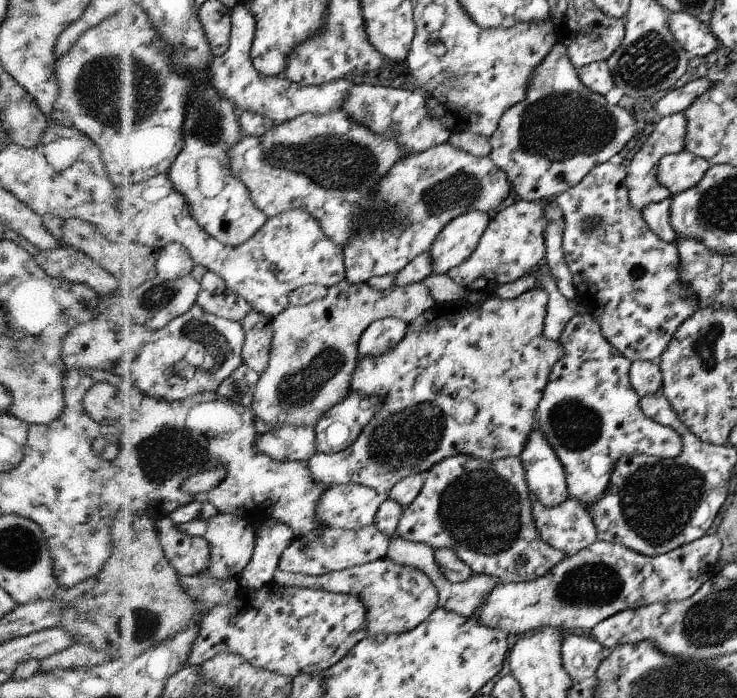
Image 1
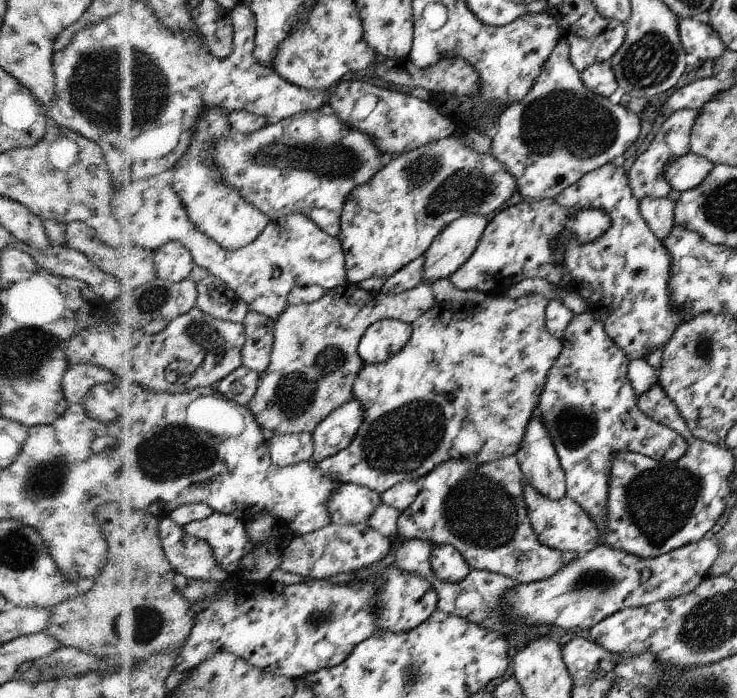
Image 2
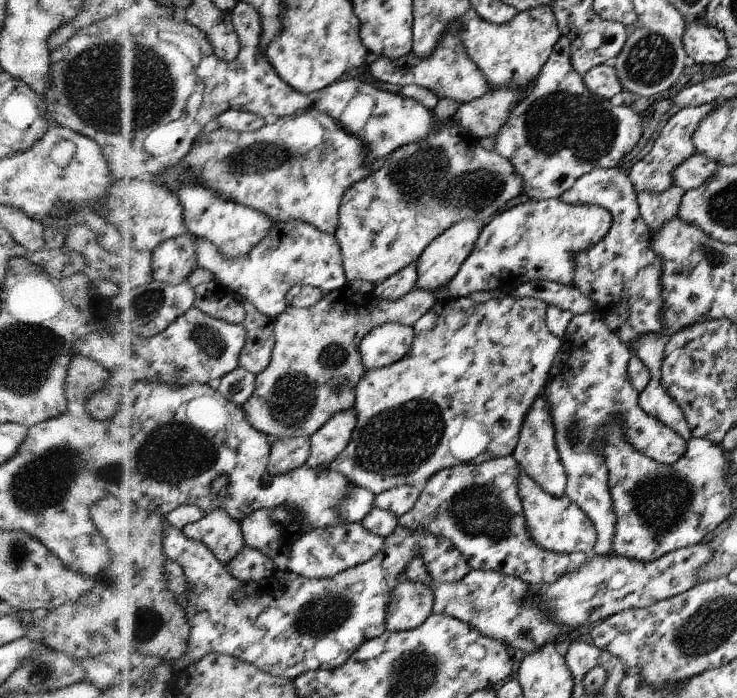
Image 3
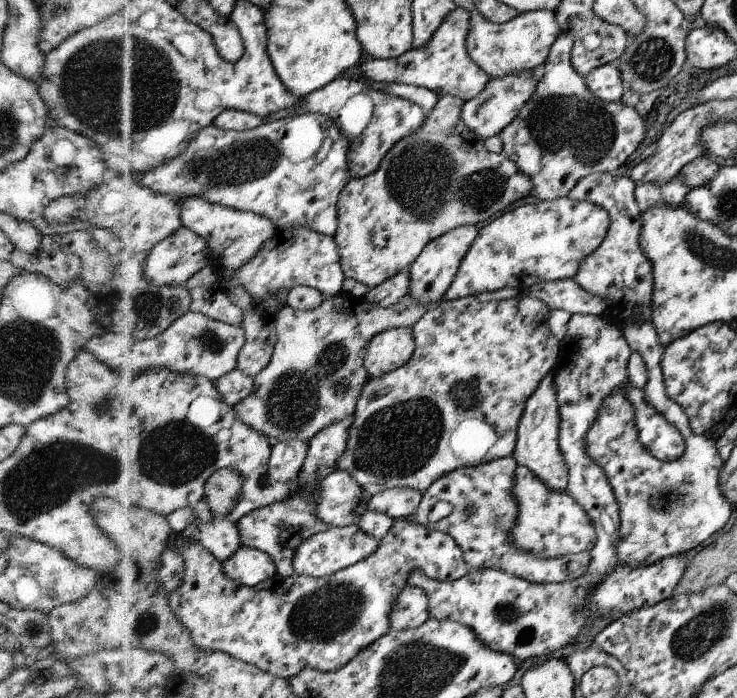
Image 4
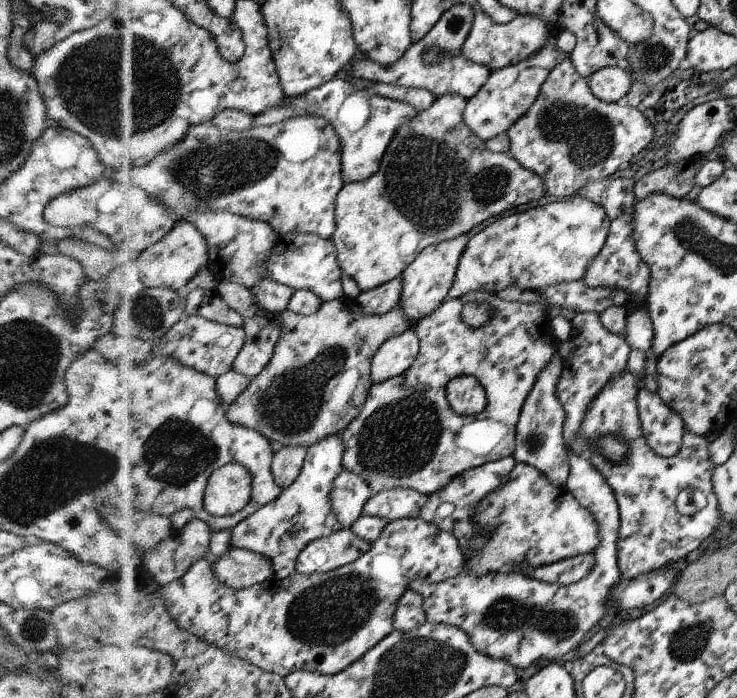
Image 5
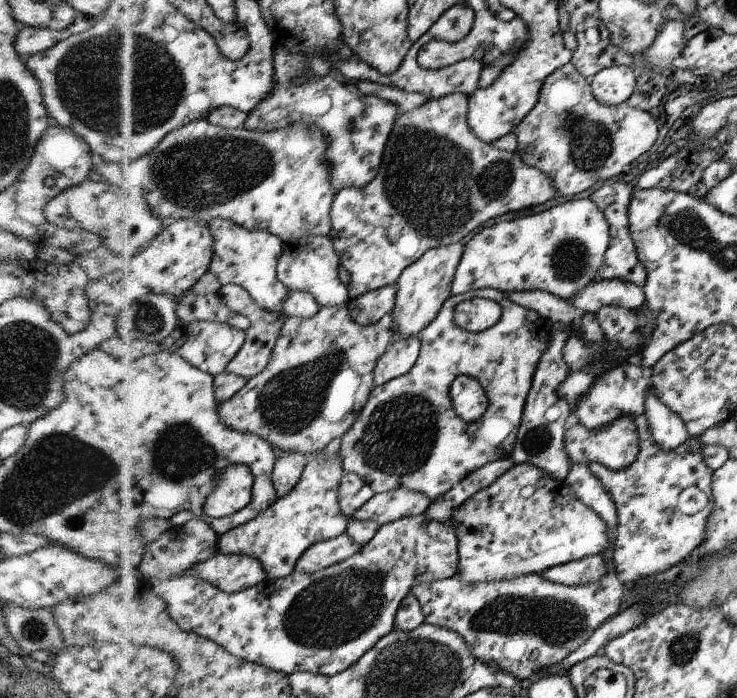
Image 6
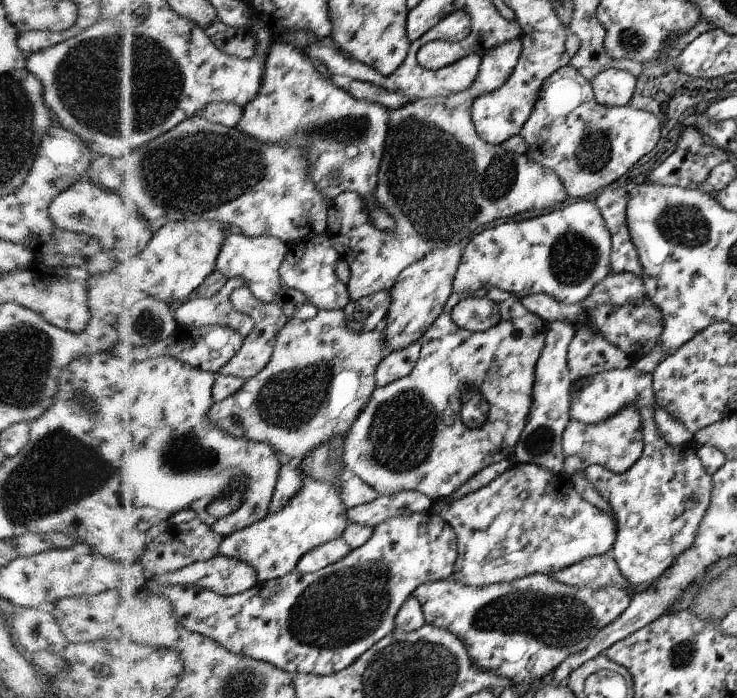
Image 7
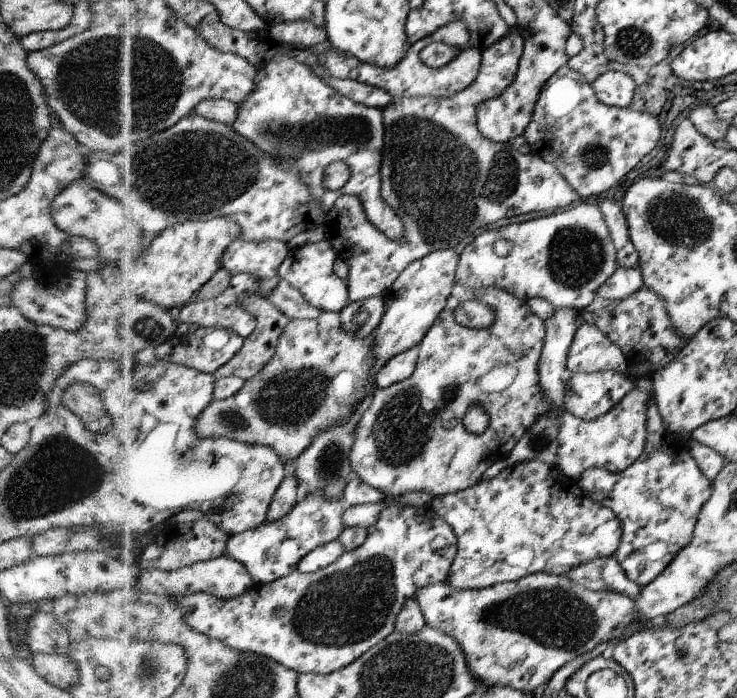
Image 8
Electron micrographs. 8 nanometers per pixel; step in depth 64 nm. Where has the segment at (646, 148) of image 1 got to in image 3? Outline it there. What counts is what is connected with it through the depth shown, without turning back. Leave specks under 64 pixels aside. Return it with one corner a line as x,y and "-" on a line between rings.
716,102
696,107
683,107
666,121
649,153
631,166
628,177
636,192
646,190
663,193
672,184
672,174
675,172
676,166
679,166
686,158
696,152
695,144
692,142
692,134
696,132
697,125
715,108

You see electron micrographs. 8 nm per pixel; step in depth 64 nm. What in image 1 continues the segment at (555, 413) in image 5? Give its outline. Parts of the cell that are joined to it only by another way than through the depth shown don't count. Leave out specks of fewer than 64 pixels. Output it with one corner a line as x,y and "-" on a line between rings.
536,425
528,434
525,449
517,458
523,464
528,490
534,500
546,507
563,504
567,500
563,464

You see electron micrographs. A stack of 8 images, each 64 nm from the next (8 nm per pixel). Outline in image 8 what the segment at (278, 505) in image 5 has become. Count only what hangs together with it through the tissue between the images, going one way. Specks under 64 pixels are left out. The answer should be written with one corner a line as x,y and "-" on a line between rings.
324,492
303,496
282,519
233,535
228,542
228,556
242,562
252,576
255,586
269,584
293,574
300,562
320,546
337,541
344,532
347,504
342,500
329,501

